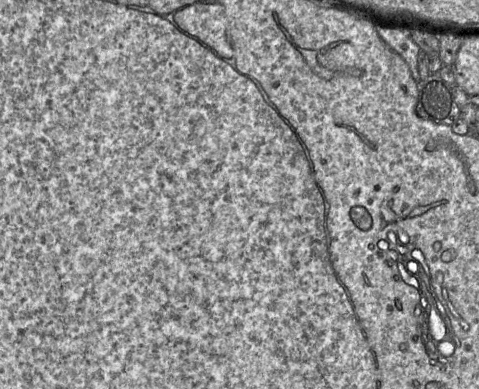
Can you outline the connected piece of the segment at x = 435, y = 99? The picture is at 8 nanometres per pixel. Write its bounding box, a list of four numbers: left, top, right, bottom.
[417,74,461,126]

